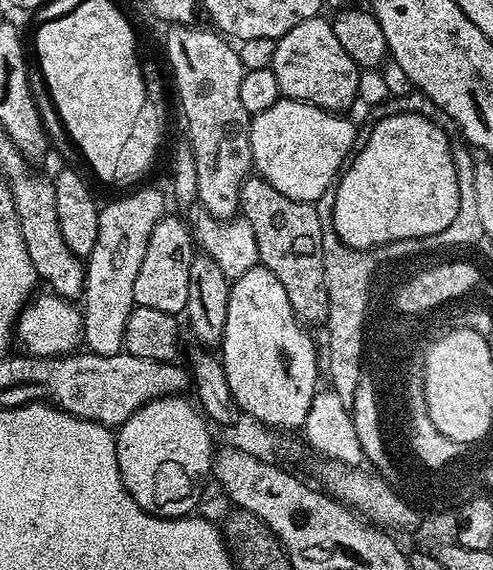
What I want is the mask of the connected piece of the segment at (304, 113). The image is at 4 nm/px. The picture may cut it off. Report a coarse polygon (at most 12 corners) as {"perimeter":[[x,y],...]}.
{"perimeter":[[280,97],[252,117],[254,173],[314,204],[357,146],[347,116]]}

